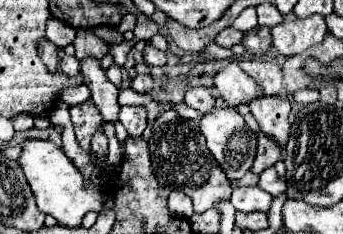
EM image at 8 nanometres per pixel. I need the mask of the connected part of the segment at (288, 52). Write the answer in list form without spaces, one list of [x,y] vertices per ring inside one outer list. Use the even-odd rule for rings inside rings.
[[[306,17],[306,19],[284,19],[282,25],[276,25],[272,29],[274,37],[274,49],[284,57],[294,57],[302,51],[306,51],[312,45],[322,43],[326,35],[326,23],[324,17]]]

